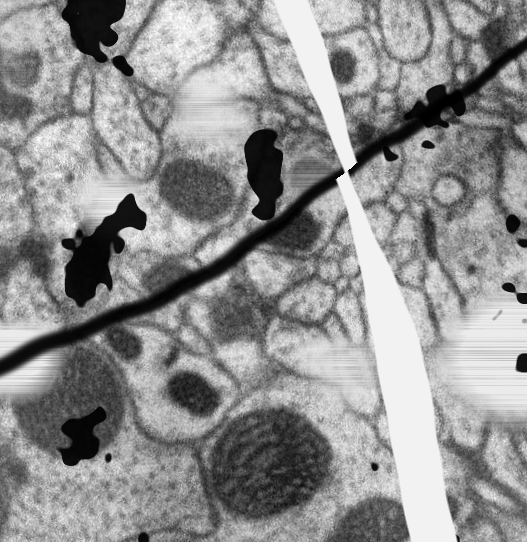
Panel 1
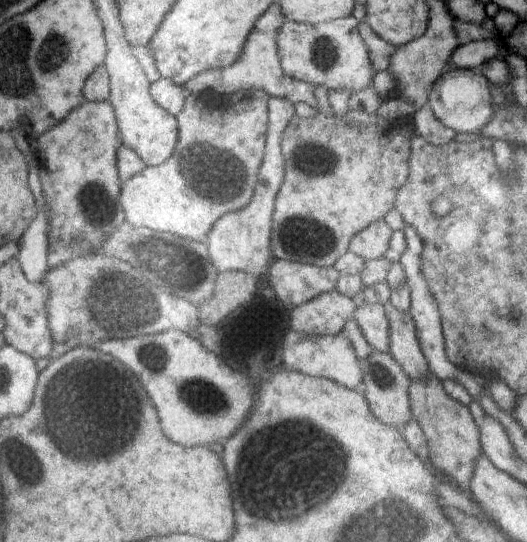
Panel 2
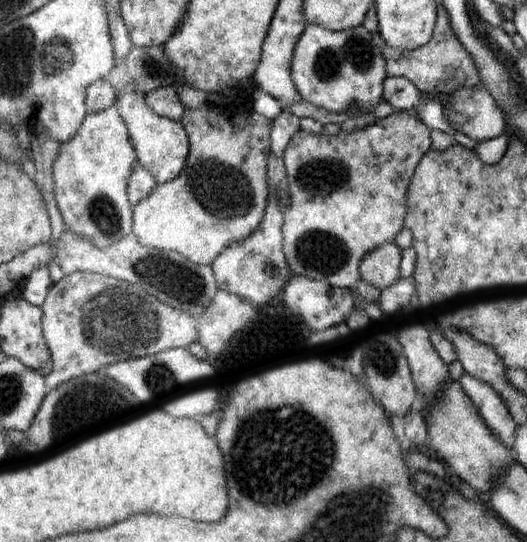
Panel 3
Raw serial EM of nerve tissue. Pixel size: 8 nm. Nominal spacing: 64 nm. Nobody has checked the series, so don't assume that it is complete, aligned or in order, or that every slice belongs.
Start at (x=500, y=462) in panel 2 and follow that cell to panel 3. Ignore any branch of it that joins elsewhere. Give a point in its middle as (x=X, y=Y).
(x=491, y=408)

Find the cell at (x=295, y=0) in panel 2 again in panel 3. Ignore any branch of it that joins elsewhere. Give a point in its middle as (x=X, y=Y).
(x=342, y=0)

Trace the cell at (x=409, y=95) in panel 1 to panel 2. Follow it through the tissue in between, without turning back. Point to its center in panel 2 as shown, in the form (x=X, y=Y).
(x=416, y=67)

